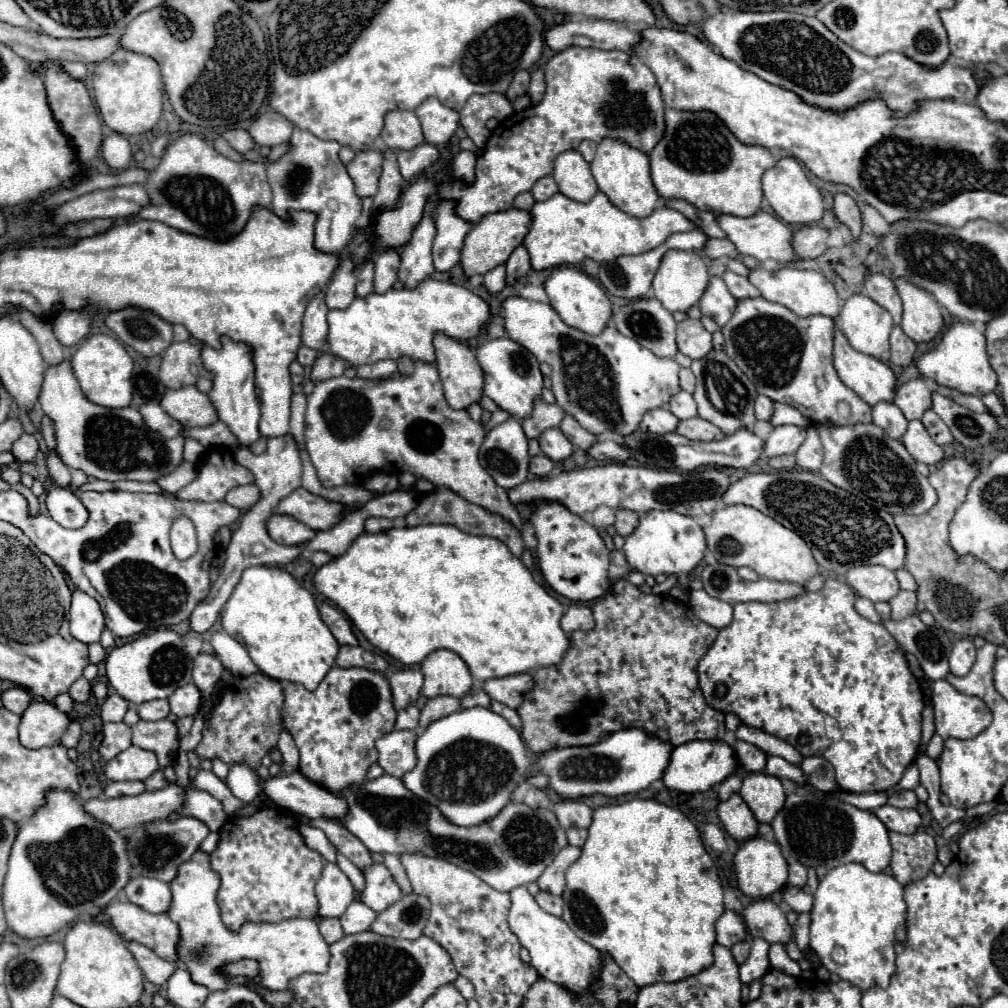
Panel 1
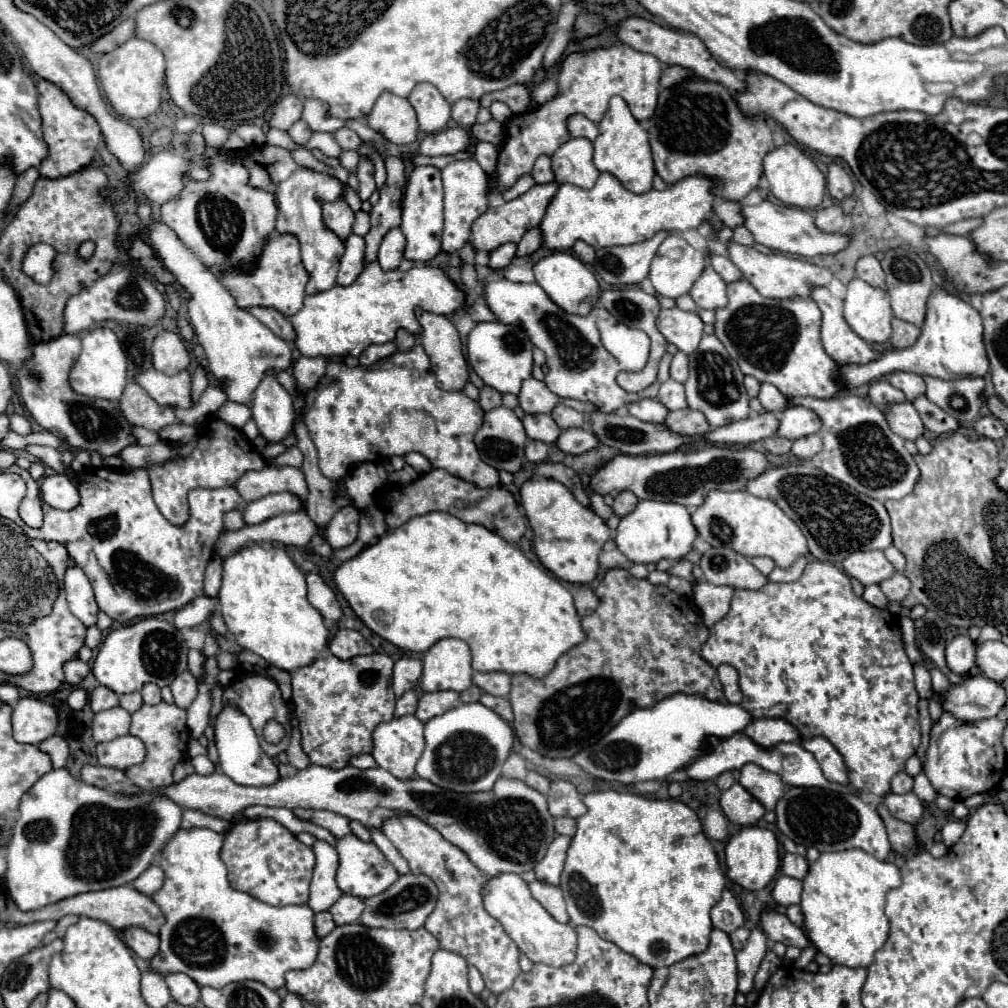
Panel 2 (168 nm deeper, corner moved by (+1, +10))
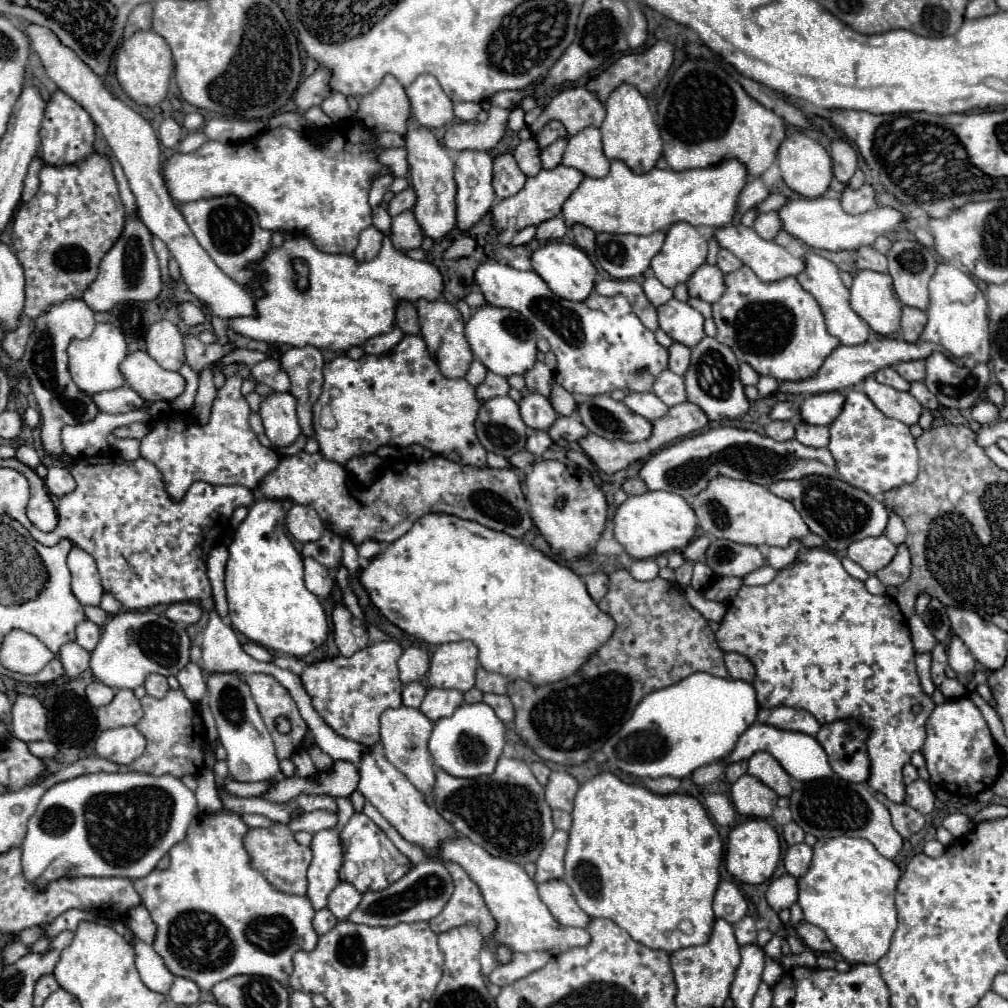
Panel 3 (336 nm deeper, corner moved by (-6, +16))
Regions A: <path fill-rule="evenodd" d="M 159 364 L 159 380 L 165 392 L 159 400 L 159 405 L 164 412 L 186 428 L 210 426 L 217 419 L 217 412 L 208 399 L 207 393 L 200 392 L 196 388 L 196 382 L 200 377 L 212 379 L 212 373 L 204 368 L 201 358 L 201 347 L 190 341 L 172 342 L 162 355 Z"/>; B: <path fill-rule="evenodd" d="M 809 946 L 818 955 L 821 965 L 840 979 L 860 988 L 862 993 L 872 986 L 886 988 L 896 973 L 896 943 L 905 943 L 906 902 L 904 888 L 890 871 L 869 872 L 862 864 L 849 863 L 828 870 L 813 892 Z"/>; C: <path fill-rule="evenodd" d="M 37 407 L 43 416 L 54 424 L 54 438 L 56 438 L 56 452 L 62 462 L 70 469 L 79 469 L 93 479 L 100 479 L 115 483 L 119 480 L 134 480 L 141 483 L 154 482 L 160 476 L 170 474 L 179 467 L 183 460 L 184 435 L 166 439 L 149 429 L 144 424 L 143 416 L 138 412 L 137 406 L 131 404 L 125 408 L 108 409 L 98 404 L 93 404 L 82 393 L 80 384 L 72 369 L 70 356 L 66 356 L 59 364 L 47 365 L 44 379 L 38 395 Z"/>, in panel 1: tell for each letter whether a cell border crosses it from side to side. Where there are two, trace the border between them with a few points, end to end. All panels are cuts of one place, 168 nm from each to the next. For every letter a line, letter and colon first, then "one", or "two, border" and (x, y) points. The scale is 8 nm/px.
A: two, border (194, 385), (190, 384), (165, 389)
B: one
C: one

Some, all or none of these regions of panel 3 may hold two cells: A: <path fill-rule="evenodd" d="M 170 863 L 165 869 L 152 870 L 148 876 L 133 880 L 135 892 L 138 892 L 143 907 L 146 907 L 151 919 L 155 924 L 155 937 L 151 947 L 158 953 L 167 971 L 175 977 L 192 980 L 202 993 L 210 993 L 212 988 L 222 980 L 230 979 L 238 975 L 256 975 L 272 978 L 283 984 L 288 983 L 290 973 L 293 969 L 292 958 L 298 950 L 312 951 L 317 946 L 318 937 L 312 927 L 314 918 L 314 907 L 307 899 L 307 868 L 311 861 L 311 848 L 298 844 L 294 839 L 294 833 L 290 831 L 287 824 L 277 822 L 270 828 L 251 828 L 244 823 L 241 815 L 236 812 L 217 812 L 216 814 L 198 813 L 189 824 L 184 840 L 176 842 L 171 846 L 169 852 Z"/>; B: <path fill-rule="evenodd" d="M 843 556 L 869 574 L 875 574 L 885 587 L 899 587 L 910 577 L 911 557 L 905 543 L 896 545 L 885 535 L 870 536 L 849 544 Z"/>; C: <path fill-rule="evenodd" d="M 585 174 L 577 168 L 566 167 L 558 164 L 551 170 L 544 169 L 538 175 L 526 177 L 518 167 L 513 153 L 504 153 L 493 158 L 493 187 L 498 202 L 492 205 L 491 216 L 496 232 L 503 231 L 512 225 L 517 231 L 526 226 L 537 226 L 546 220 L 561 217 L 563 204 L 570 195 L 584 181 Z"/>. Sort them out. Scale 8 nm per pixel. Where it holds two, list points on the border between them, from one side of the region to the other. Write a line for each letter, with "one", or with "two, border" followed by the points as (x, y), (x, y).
A: two, border (251, 828), (242, 841), (249, 855), (250, 863), (278, 889), (304, 895)
B: two, border (897, 545), (890, 561), (874, 573)
C: two, border (527, 177), (522, 187), (514, 195), (498, 200)

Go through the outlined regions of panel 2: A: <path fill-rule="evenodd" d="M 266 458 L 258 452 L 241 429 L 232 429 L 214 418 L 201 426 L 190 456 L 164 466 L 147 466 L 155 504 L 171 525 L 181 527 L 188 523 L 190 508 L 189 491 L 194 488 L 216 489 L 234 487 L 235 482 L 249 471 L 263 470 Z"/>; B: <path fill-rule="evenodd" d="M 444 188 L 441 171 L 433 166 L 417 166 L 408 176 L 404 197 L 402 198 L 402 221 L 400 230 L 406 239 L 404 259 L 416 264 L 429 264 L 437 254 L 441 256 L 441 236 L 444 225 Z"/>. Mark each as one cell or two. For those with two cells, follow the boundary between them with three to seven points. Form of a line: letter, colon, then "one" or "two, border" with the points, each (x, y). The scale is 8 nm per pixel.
A: one
B: one

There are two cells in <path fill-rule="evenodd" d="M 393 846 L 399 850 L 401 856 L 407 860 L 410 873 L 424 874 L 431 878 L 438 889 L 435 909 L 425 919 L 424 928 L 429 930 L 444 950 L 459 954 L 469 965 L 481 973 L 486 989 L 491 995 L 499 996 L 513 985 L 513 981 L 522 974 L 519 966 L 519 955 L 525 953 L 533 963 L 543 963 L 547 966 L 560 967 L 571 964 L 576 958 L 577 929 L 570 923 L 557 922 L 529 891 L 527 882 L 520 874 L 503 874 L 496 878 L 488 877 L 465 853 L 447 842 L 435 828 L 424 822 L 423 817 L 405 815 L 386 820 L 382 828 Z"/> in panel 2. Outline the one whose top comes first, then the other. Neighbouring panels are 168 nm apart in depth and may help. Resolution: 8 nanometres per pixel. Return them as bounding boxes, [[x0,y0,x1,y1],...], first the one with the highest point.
[[382,815,522,997],[483,874,577,967]]

